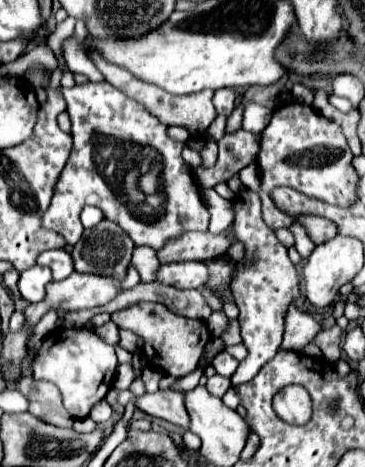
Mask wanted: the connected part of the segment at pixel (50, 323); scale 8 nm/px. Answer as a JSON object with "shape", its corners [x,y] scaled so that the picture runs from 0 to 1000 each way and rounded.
{"shape":[[[132,666],[132,670],[110,683],[110,692],[93,700],[88,730],[77,734],[77,743],[82,743],[82,764],[99,760],[99,752],[104,752],[110,739],[115,739],[115,726],[121,726],[126,717],[137,717],[148,704],[153,704],[153,666]]]}

